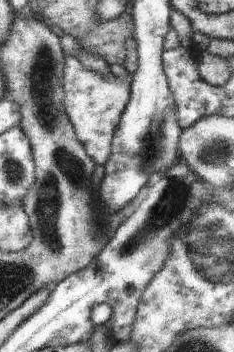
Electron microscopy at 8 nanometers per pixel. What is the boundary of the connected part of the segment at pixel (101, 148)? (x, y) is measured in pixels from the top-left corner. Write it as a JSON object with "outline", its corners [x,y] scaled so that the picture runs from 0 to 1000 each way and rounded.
{"outline":[[[321,114],[338,136],[308,156],[274,148],[274,193],[269,193],[269,253],[274,278],[269,298],[278,301],[282,324],[295,330],[299,347],[316,361],[329,395],[363,415],[363,429],[376,443],[406,460],[410,469],[444,472],[474,435],[474,398],[517,338],[526,313],[547,295],[560,233],[556,222],[530,213],[526,219],[487,216],[470,207],[466,182],[410,153],[376,151],[346,136],[346,122]]]}

